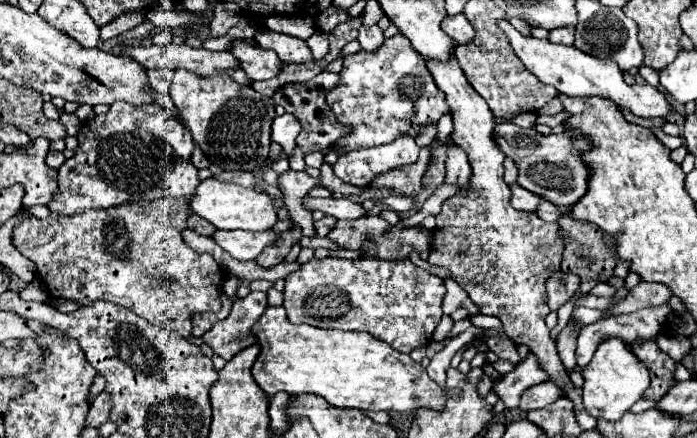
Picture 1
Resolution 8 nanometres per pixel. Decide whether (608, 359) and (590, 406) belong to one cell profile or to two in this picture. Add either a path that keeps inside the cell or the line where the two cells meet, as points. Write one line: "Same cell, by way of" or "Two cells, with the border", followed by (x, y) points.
Same cell, by way of (608, 401)

